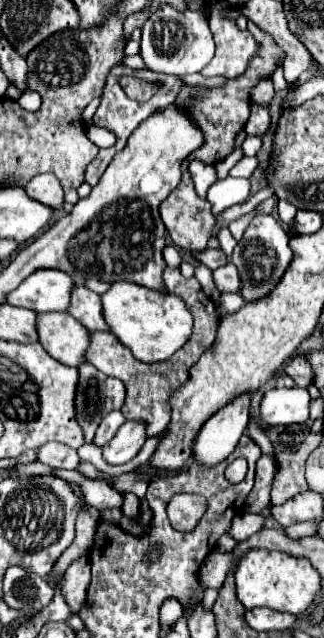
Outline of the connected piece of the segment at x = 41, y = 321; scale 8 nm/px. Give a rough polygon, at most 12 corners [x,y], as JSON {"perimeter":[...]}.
{"perimeter":[[70,313],[36,317],[40,345],[64,365],[84,363],[88,329]]}

